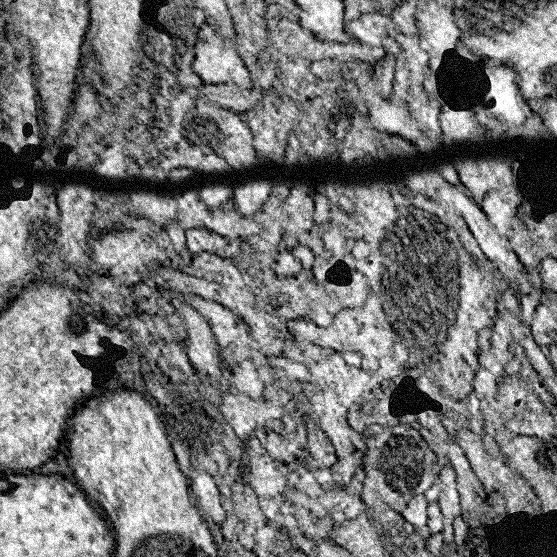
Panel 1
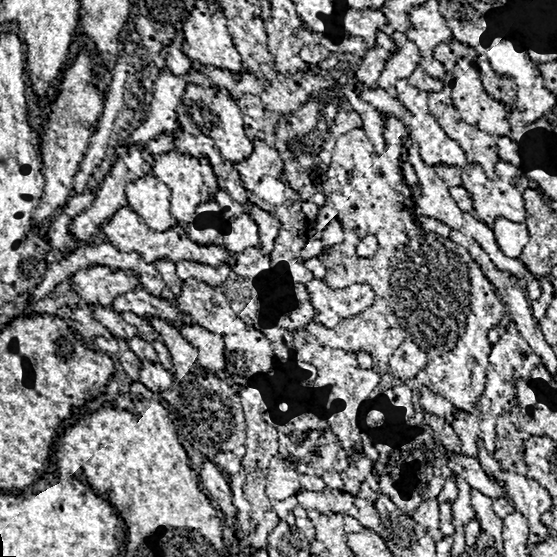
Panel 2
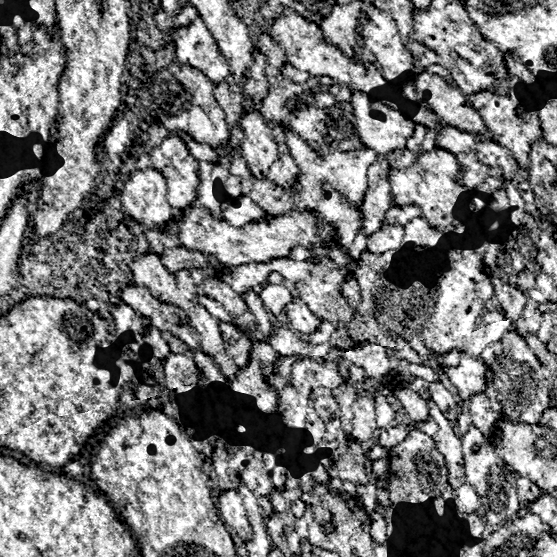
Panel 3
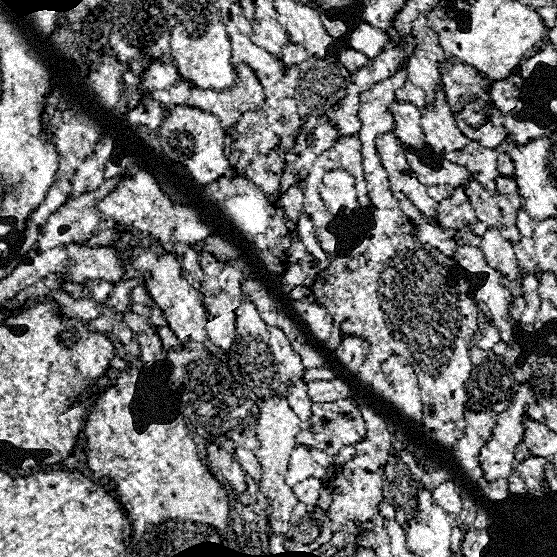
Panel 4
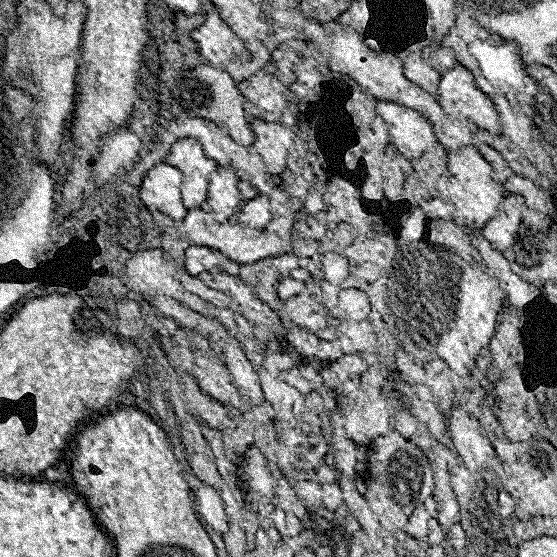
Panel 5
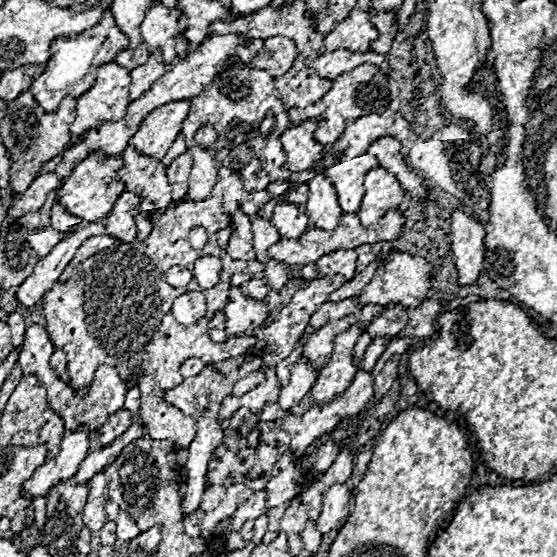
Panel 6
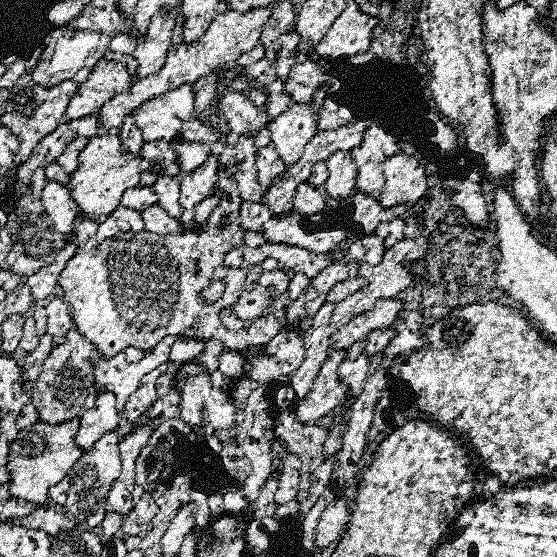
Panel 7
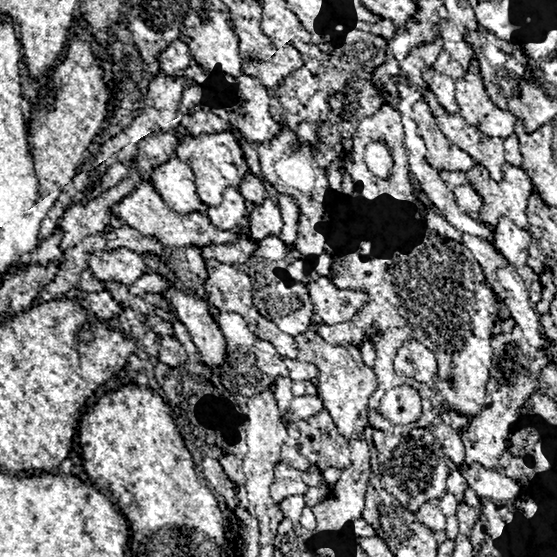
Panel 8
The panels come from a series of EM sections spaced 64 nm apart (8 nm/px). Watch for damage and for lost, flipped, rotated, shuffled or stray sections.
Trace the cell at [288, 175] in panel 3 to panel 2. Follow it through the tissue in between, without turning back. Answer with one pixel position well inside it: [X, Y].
[269, 228]

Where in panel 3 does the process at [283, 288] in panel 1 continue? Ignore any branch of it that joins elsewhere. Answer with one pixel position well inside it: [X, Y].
[298, 314]

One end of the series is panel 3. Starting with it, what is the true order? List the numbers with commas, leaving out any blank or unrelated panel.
3, 7, 5, 6, 1, 2, 8, 4

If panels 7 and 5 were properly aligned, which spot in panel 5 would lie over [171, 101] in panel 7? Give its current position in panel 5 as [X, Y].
[396, 111]

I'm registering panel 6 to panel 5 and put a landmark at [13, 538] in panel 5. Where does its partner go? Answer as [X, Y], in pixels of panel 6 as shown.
[529, 541]

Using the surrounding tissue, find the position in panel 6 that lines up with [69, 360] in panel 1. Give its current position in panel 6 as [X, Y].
[473, 375]

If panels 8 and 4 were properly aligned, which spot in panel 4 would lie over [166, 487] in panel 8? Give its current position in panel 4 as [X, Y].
[170, 482]

